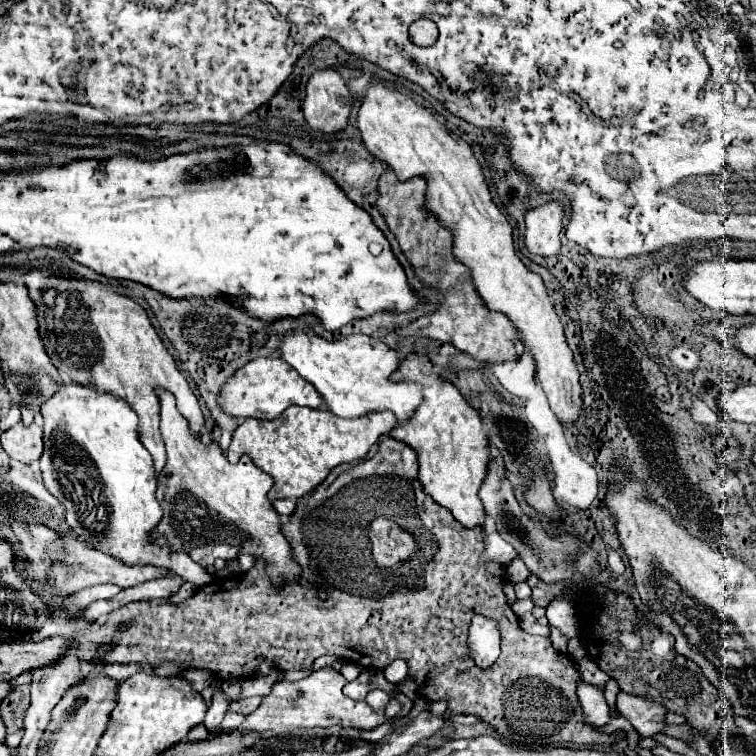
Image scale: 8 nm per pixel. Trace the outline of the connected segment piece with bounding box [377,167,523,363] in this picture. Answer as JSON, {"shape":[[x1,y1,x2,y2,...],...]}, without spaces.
{"shape":[[385,169,379,179,379,199,377,207,387,219,389,229,395,233,401,251,409,259,409,263,415,267,415,273,429,285,441,289,445,293,445,303,439,307,437,313,425,315,415,319,413,323,399,329,399,335,411,337,431,337,437,341,453,343,457,349,463,349,477,361,485,363,499,363,517,359,517,355,523,353,523,343,519,337,517,327,505,313,491,311,485,307,483,299,477,295,473,287,473,277,469,273,469,267,463,265,453,255,453,231,449,231,441,221,437,221,435,215,427,213,425,207,425,191,427,191,427,179,425,177,413,177,407,181,399,181,393,169]]}

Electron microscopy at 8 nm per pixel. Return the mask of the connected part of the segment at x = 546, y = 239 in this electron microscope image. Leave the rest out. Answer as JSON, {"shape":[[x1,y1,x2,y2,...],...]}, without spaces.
{"shape":[[549,201,525,213,525,245,535,255,555,255,561,249,559,233,563,227,563,203]]}

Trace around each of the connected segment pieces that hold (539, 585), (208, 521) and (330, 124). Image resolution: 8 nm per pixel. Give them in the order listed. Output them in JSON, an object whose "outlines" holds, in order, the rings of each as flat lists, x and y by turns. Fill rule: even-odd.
{"outlines":[[[529,575,529,577,525,579,525,583,533,589,531,601,533,601,535,605,539,605,539,607,547,607,549,601,553,599,553,595,559,595,559,593,563,591,563,585,561,585,561,583,559,583,559,585,545,585,543,581,539,581,539,579,533,577,533,575]],[[159,387,155,393,161,403,161,435,167,447,167,463,157,485,163,519,153,529,151,539,169,539,169,545,179,547,179,551,191,551,207,543,243,547,243,553,265,557,267,573,275,585,281,585,283,577,295,581,301,569,291,561,291,547,281,535,279,515,267,499,273,477,259,471,249,459,231,465,217,441,203,439,189,429,187,419,175,407,173,393]],[[335,69,315,71,305,85,305,119,315,131,335,133,347,125,351,95]]]}

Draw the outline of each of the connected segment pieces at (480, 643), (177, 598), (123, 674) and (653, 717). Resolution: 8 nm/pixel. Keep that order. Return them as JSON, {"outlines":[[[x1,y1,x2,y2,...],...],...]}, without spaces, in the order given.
{"outlines":[[[479,615,479,625,475,625,475,617,469,629,469,647,473,651,475,664,482,669,486,669,495,663,500,655,501,637,499,637,499,627,495,619,487,619]],[[185,582,180,590,169,598,169,601,173,604,179,604,185,601,185,599,191,597,195,591,196,587,192,583]],[[113,663,113,665,107,665,105,667,105,675,117,679,117,681,123,681,127,679,129,675,133,675,135,671,149,671,151,667,149,665,139,665,139,663,131,663,131,665,119,665,119,663]],[[627,693,617,695,617,709,625,719,631,721,631,725,643,737,661,733,661,725,665,723,665,713,667,713,663,705]]]}

